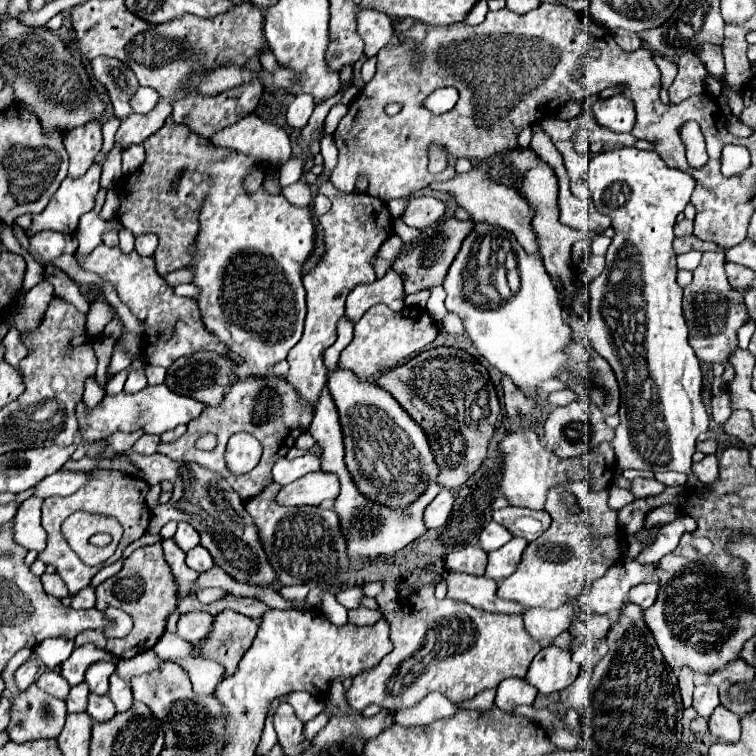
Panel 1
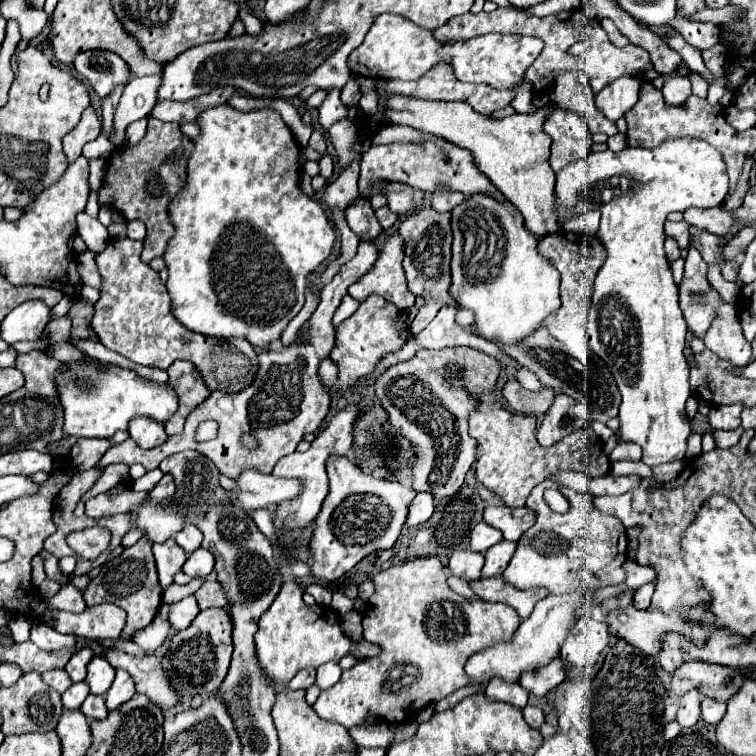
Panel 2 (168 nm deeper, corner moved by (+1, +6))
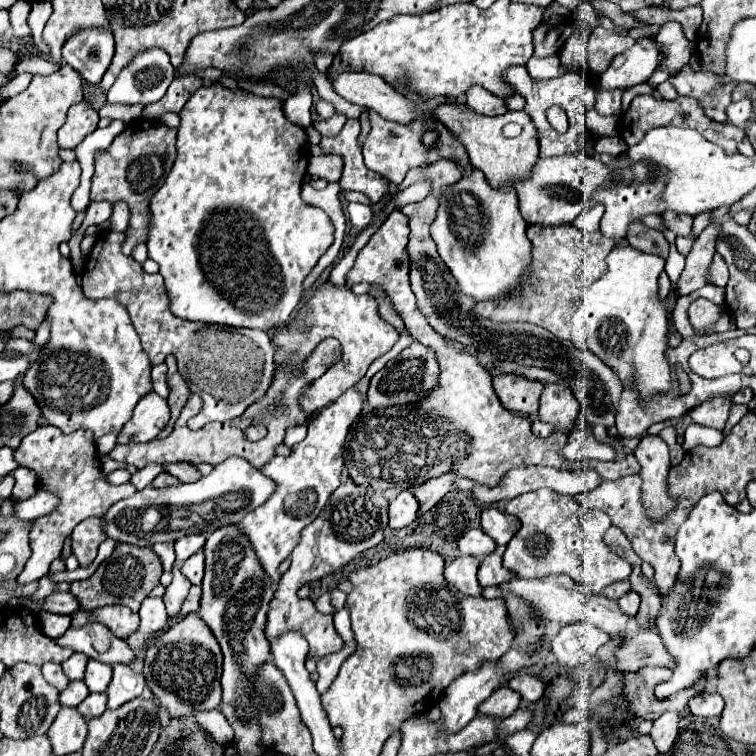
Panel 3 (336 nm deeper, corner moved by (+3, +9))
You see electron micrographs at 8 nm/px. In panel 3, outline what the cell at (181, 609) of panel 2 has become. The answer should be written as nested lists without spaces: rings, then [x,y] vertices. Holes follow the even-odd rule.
[[[175,565],[173,567],[173,583],[167,587],[167,591],[163,595],[163,601],[165,601],[169,617],[175,617],[175,615],[181,613],[183,601],[187,599],[187,593],[191,589],[191,583],[187,583],[187,577],[183,577],[181,571],[177,571],[177,569],[179,567]]]

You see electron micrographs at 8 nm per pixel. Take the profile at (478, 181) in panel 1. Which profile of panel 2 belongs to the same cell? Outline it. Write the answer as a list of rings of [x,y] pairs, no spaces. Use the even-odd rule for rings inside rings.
[[[433,138],[427,142],[407,142],[407,144],[393,142],[389,146],[371,146],[361,158],[361,176],[359,176],[361,194],[367,194],[369,188],[381,180],[407,182],[409,186],[423,192],[435,192],[443,184],[445,190],[463,192],[467,198],[483,192],[497,200],[505,200],[503,194],[491,184],[491,180],[475,168],[467,150],[457,148],[441,138]]]

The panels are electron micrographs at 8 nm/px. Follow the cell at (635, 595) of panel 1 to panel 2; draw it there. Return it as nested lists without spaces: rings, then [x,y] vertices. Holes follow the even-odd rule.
[[[645,584],[645,586],[637,588],[635,594],[633,594],[633,606],[635,606],[635,608],[641,608],[641,610],[649,608],[649,602],[651,602],[651,596],[653,596],[653,590],[655,590],[653,584]]]

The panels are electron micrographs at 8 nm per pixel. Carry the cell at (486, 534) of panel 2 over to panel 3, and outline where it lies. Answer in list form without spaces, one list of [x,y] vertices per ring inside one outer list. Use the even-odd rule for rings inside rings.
[[[471,529],[467,535],[463,535],[463,539],[459,541],[459,551],[465,555],[473,555],[473,557],[485,557],[495,549],[495,541],[481,529]]]

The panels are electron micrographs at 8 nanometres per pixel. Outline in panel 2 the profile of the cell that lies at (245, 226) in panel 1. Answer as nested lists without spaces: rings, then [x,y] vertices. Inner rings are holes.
[[[221,104],[217,108],[203,110],[197,118],[199,124],[199,136],[193,140],[195,148],[191,152],[191,158],[187,162],[187,180],[185,186],[179,190],[179,196],[175,196],[169,206],[169,220],[175,226],[175,234],[167,242],[167,250],[163,254],[169,278],[167,278],[167,292],[171,296],[171,310],[173,316],[185,324],[189,330],[205,334],[205,336],[217,336],[217,338],[231,338],[231,336],[243,336],[247,338],[255,348],[267,350],[283,332],[283,328],[289,324],[289,320],[301,310],[305,302],[305,286],[307,278],[315,268],[331,254],[333,242],[335,242],[335,230],[329,222],[325,210],[321,204],[305,196],[299,188],[301,178],[301,164],[299,164],[299,144],[289,130],[289,126],[283,122],[279,112],[271,108],[251,110],[251,112],[239,112],[229,104]]]

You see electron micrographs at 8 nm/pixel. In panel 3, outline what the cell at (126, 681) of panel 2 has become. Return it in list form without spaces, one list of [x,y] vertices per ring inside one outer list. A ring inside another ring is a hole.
[[[113,665],[113,679],[107,687],[107,695],[109,695],[107,707],[117,709],[123,703],[139,697],[143,687],[145,687],[143,675],[135,675],[127,665]]]

